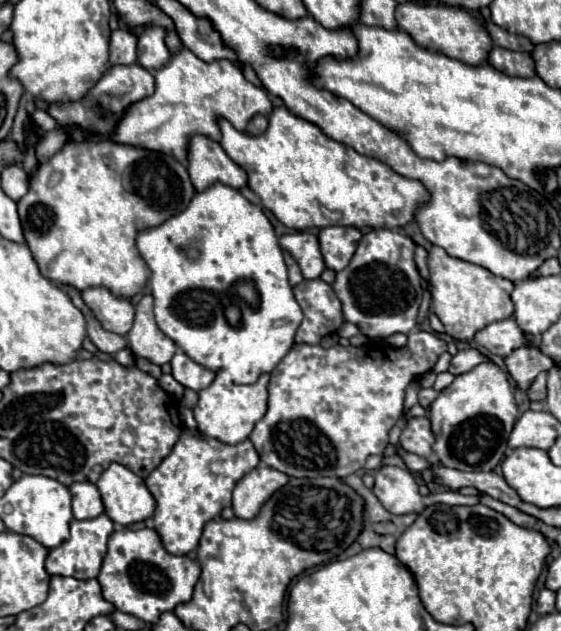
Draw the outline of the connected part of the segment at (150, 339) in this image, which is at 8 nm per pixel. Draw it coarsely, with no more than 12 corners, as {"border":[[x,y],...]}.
{"border":[[151,296],[137,304],[127,342],[135,356],[159,366],[177,344],[155,322]]}

